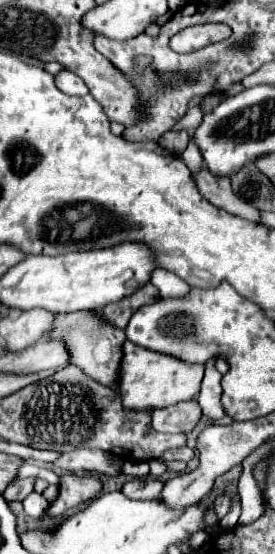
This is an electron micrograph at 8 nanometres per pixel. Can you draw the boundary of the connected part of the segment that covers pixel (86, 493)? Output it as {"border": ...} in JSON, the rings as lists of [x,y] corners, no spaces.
{"border":[[[62,475],[60,477],[60,495],[48,507],[44,515],[48,517],[62,517],[68,509],[76,507],[78,503],[92,499],[100,493],[100,481],[94,477],[76,477],[76,475]]]}

